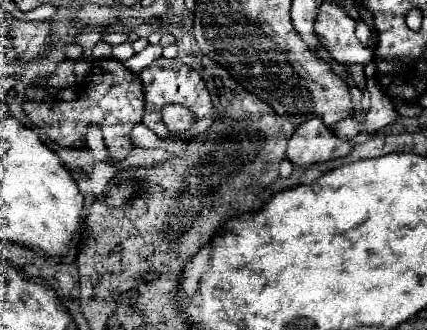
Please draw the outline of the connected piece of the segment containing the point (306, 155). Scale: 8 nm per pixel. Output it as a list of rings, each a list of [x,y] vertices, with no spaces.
[[[312,117],[302,123],[288,141],[288,159],[292,165],[306,167],[312,163],[324,163],[328,159],[346,157],[354,145],[346,139],[334,137],[334,133],[322,123],[320,117]]]

